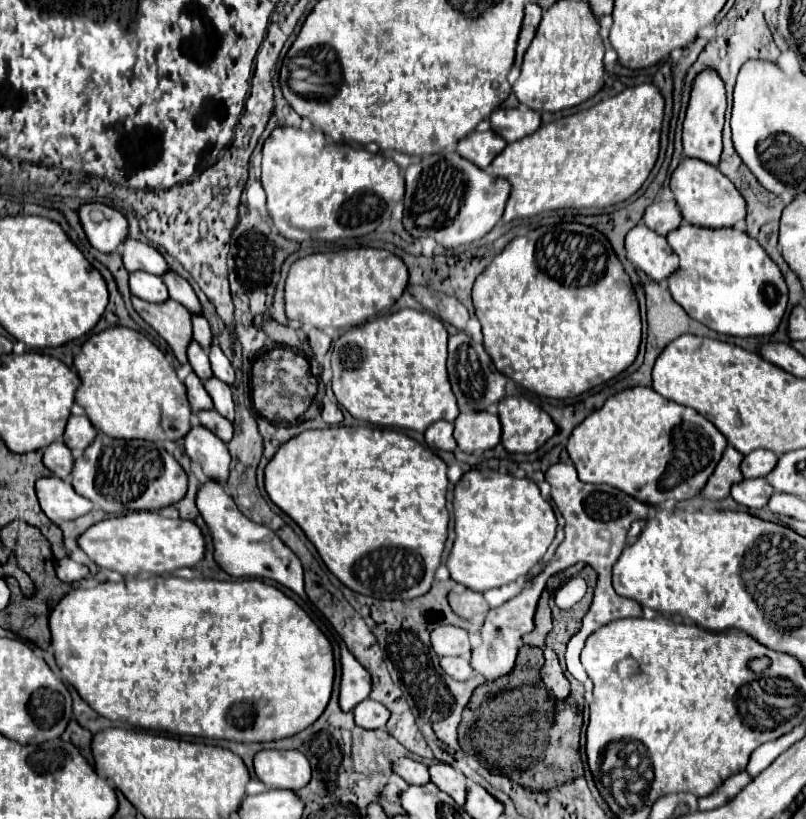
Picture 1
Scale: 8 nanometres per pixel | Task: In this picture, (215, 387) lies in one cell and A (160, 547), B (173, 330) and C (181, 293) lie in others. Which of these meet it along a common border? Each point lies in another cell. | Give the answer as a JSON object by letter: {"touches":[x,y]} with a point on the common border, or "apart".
{"A":"apart","B":"apart","C":"apart"}

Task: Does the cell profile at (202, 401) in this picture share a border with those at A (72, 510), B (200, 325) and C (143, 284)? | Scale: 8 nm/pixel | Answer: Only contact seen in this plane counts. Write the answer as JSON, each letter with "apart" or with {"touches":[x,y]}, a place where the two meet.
{"A":"apart","B":"apart","C":"apart"}

